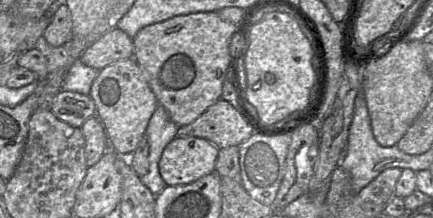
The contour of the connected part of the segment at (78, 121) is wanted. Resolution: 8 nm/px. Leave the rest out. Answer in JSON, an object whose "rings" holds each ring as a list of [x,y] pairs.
{"rings":[[[61,90],[54,98],[51,110],[61,121],[81,127],[88,118],[96,115],[96,104],[89,94]]]}

